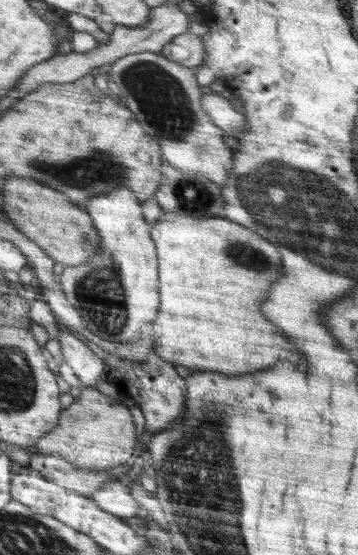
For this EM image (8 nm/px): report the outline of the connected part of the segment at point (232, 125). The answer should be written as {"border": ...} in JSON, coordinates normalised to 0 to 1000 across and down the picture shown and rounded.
{"border":[[[567,169],[561,173],[561,193],[581,207],[587,220],[617,231],[631,243],[662,249],[670,240],[690,238],[693,225],[684,209],[659,200],[637,178],[606,169]]]}

